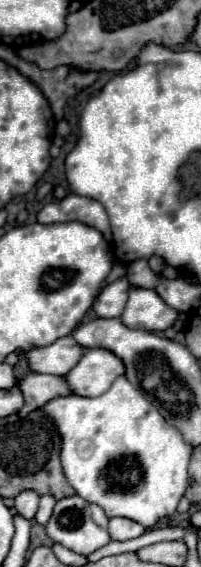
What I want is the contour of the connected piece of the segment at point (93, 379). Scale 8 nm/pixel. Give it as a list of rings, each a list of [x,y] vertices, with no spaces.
[[[92,348],[86,350],[80,362],[62,378],[76,396],[100,396],[122,374],[124,364],[118,356],[102,348]]]

